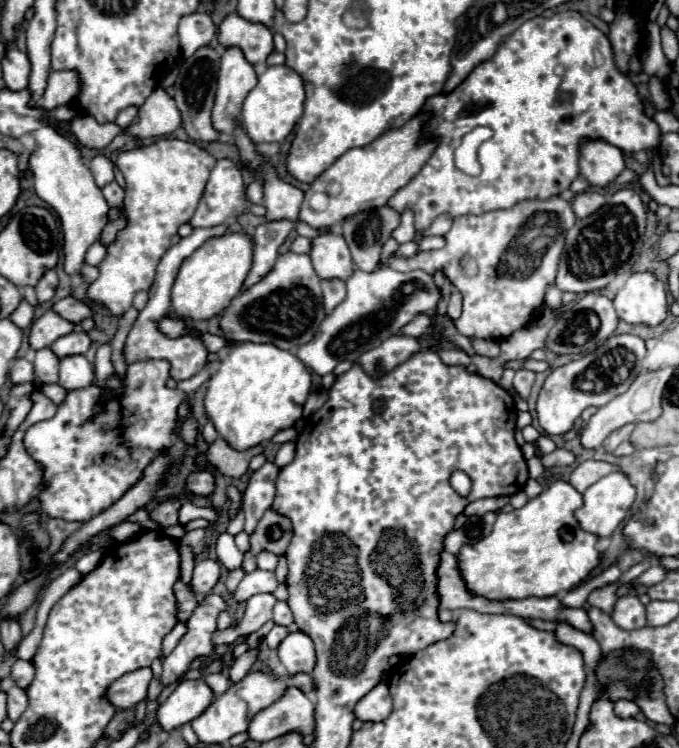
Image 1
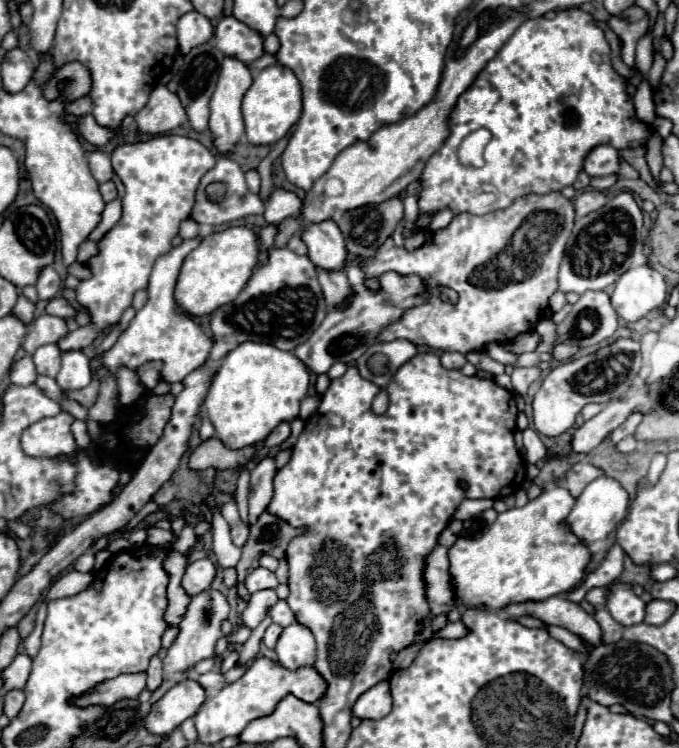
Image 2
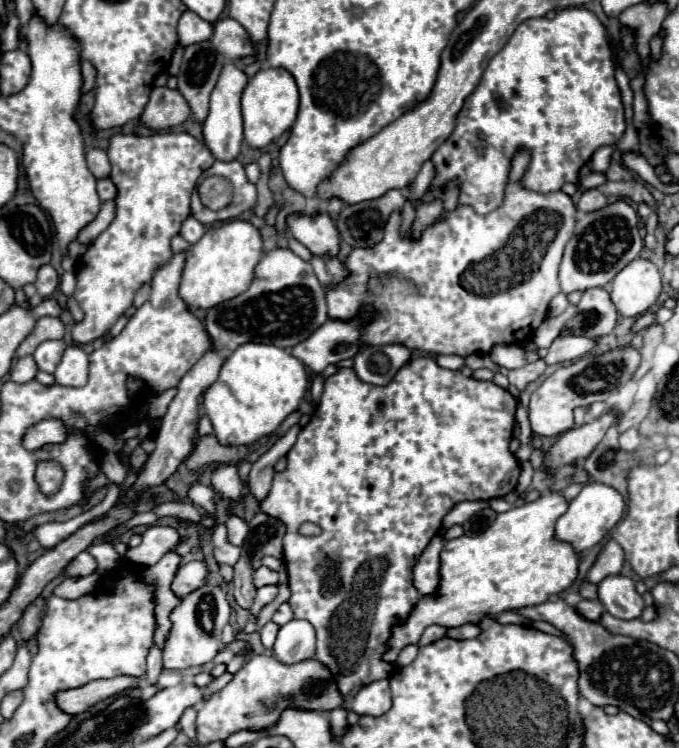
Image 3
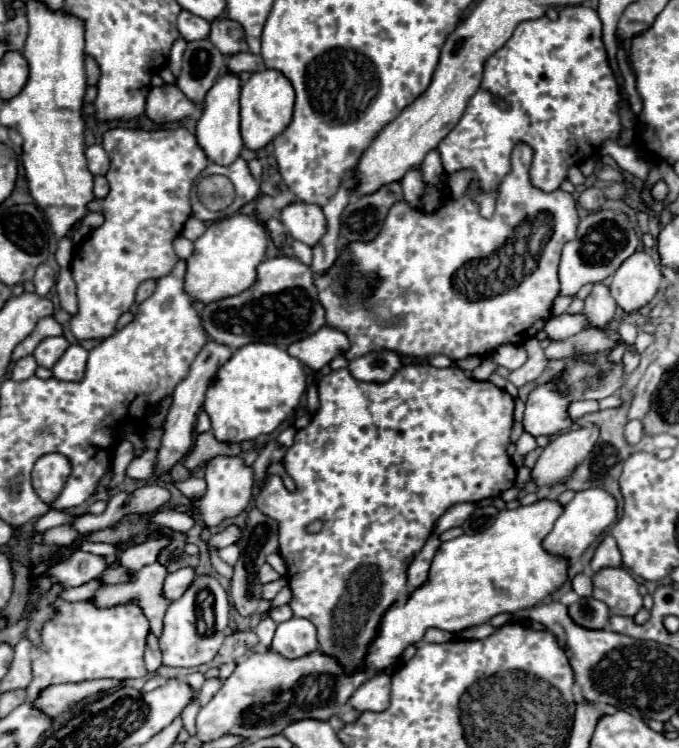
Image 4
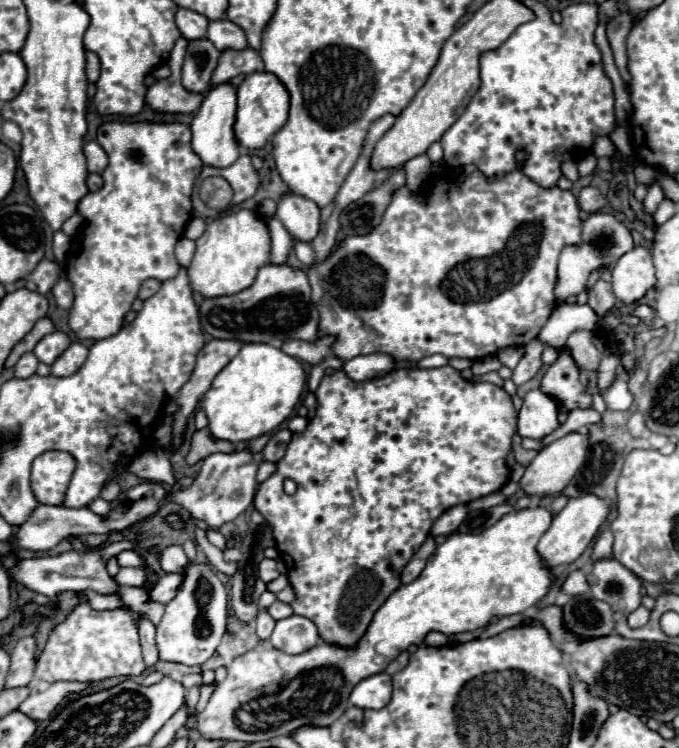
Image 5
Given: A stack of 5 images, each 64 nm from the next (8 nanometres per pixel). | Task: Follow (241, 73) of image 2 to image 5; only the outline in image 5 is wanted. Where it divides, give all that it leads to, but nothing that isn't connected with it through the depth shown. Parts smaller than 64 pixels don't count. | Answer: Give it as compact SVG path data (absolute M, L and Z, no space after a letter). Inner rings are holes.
M230 82L216 84L206 92L206 98L198 110L198 114L192 120L192 148L208 166L226 168L234 164L240 156L240 144L234 134L236 124L236 88Z

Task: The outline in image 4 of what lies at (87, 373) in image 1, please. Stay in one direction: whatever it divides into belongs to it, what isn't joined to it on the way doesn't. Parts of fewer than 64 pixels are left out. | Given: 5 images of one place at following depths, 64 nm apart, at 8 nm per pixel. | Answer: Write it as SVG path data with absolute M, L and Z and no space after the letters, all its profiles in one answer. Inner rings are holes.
M72 344L64 356L56 362L52 368L54 378L64 380L64 382L76 382L84 378L84 368L88 362L88 352L80 344Z

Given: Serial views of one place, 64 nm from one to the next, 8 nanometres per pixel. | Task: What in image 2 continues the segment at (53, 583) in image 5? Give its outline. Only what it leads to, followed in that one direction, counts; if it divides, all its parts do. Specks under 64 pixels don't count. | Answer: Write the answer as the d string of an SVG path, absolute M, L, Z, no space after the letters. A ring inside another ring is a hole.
M86 552L86 554L82 554L82 556L76 560L76 564L74 564L74 568L76 568L78 572L92 572L92 570L94 570L94 566L94 552Z

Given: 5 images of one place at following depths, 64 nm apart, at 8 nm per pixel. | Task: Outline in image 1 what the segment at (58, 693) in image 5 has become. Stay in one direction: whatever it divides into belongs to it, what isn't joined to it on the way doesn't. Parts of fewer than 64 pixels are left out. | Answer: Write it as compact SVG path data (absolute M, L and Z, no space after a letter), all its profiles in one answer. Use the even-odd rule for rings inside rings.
M140 668L134 672L124 674L122 678L118 678L110 690L108 690L108 700L116 706L116 708L124 708L130 710L134 708L138 702L146 700L146 692L148 692L148 684L154 678L152 668Z

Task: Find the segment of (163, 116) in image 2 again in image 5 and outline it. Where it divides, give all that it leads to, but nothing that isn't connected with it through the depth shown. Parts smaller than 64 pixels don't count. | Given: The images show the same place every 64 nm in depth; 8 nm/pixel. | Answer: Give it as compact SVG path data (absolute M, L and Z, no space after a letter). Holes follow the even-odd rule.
M170 76L148 88L146 104L160 114L194 114L202 98L202 94L186 92L178 76Z

